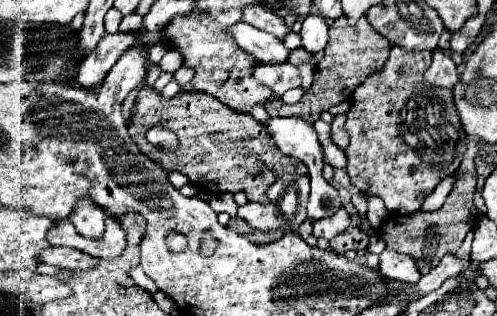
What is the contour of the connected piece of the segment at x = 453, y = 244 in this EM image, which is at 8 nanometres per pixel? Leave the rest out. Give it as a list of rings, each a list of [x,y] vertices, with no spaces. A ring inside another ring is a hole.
[[[467,140],[467,150],[463,156],[461,168],[457,170],[453,190],[449,192],[445,204],[439,210],[435,210],[435,212],[419,210],[419,212],[413,212],[411,216],[391,214],[389,220],[379,228],[379,236],[385,240],[387,250],[411,256],[417,262],[421,274],[427,274],[435,264],[439,264],[439,260],[445,254],[455,252],[461,246],[461,242],[465,240],[465,234],[469,230],[473,230],[473,226],[477,222],[477,210],[473,204],[475,180],[477,180],[477,172],[475,172],[475,154],[477,152],[479,152],[479,142]]]

